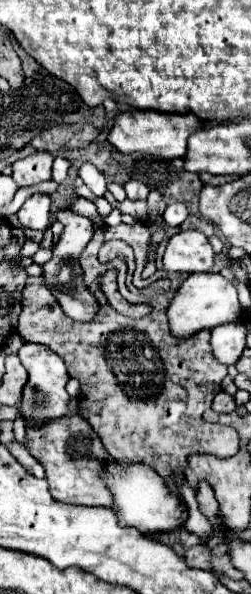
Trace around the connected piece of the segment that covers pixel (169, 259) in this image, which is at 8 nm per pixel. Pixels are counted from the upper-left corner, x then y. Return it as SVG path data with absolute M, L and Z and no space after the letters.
M187 230L175 234L165 248L163 266L175 272L205 272L213 266L213 248L205 234L197 230Z

